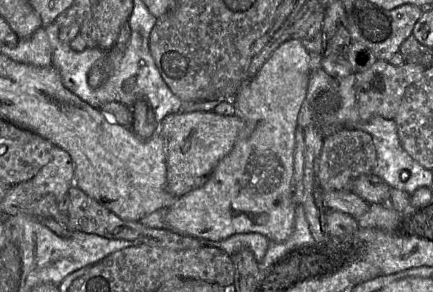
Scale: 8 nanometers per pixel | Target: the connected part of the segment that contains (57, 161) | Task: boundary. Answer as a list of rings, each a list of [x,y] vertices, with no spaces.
[[[53,148],[52,159],[31,179],[37,193],[52,194],[59,206],[64,196],[74,186],[74,163],[62,148]]]

